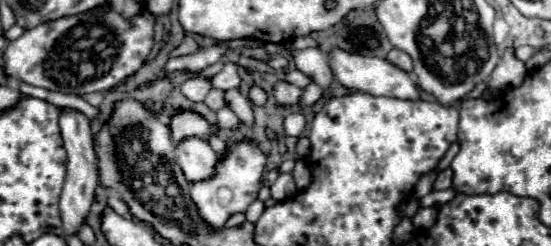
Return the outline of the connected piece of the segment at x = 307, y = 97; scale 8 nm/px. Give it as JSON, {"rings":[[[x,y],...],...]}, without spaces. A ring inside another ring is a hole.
{"rings":[[[310,83],[310,85],[304,89],[298,107],[310,107],[310,105],[314,105],[320,97],[322,97],[322,89],[320,89],[316,83]]]}

